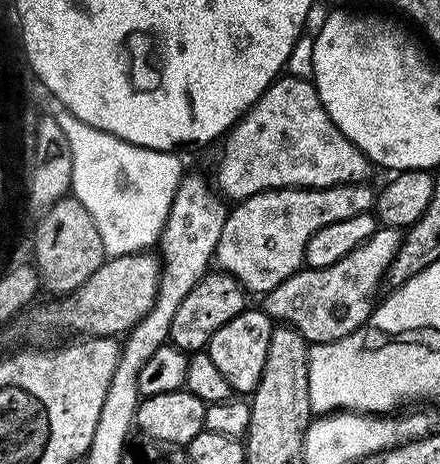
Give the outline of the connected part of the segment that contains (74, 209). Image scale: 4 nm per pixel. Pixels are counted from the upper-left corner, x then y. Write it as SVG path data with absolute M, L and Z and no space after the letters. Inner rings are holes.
M70 194L53 203L48 208L48 215L40 215L37 222L37 229L33 232L33 256L37 259L35 267L39 273L40 287L44 291L46 288L47 291L54 292L52 295L57 298L68 296L70 292L83 286L83 282L87 282L91 274L95 274L95 270L99 270L99 266L107 259L103 238L99 238L99 230L95 226L95 218L87 214L87 206L83 206L83 202Z

